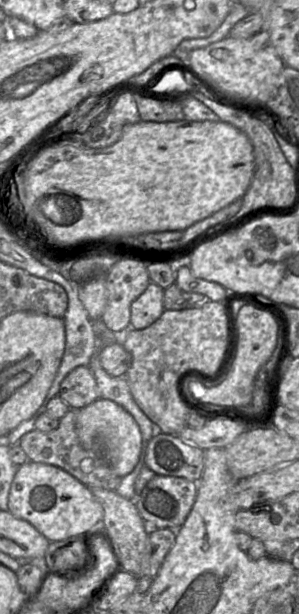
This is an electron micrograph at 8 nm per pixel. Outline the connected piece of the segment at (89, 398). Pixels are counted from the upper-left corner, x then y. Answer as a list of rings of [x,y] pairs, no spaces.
[[[78,366],[61,382],[58,395],[71,409],[80,410],[99,398],[95,376],[89,366]]]

